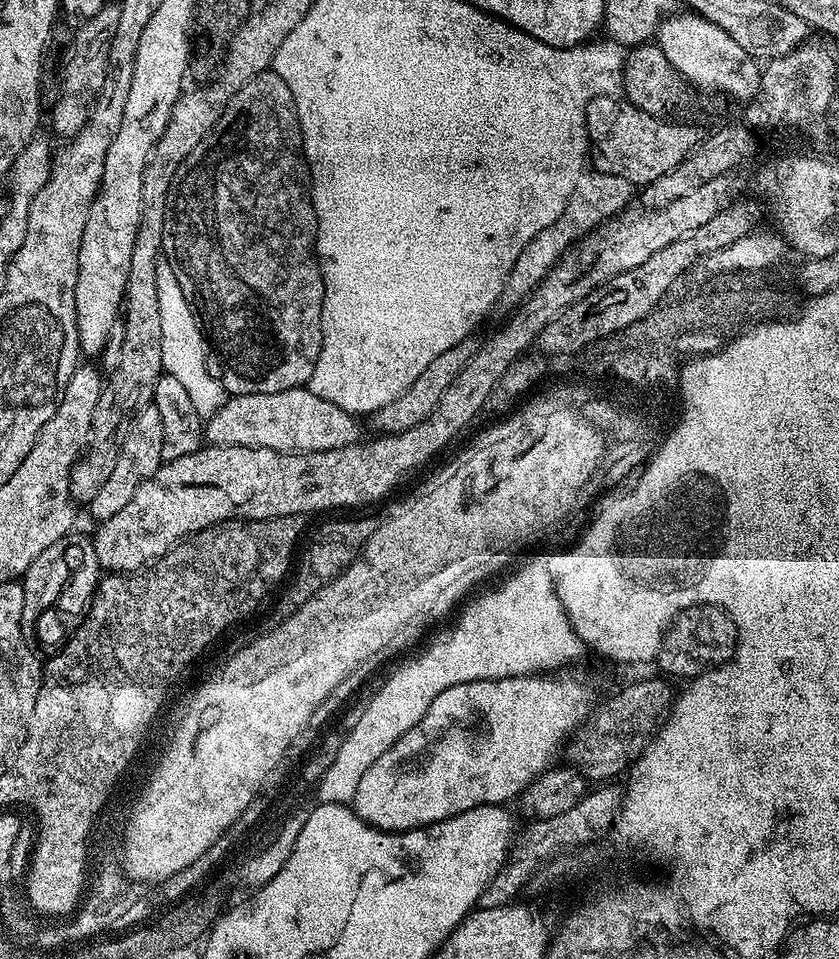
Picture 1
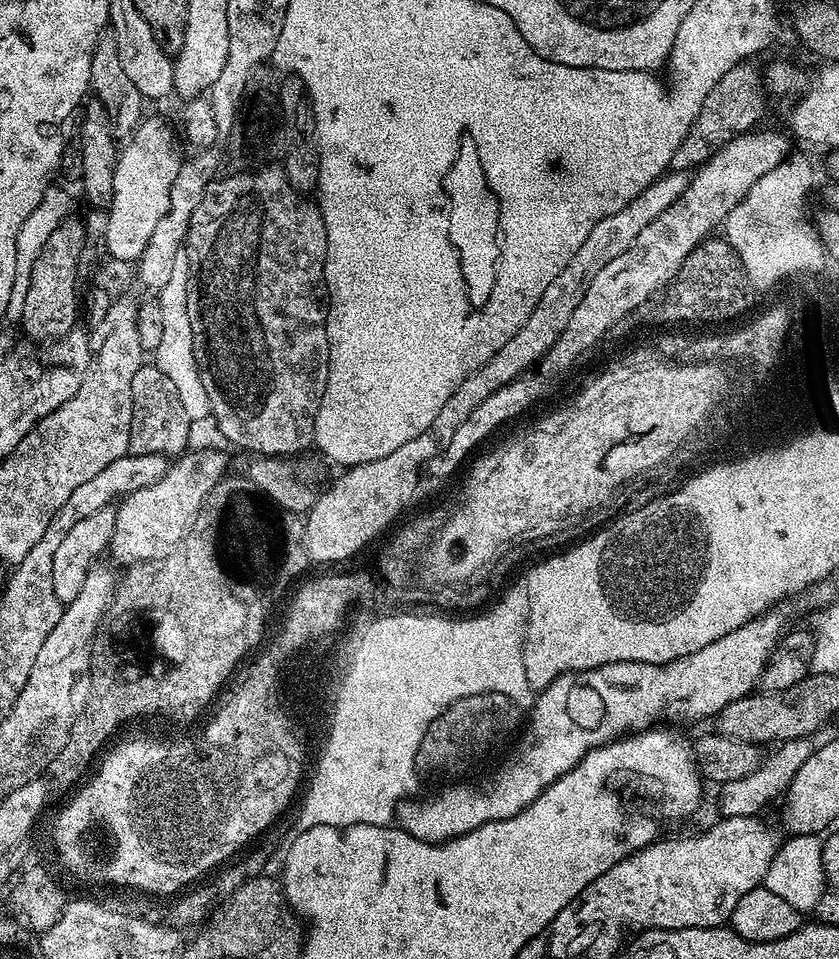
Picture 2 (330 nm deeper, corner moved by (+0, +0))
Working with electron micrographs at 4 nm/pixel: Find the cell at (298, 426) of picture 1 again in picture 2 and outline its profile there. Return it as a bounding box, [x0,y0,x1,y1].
[110,448,230,566]

